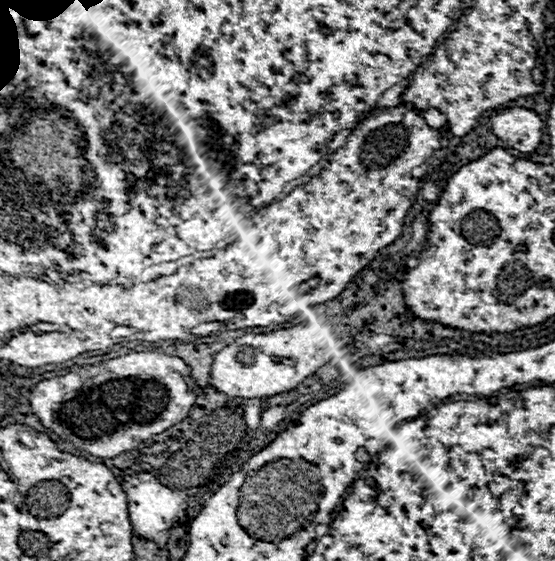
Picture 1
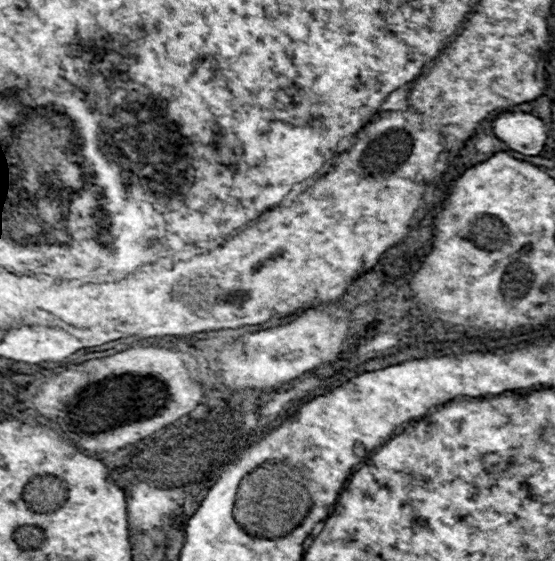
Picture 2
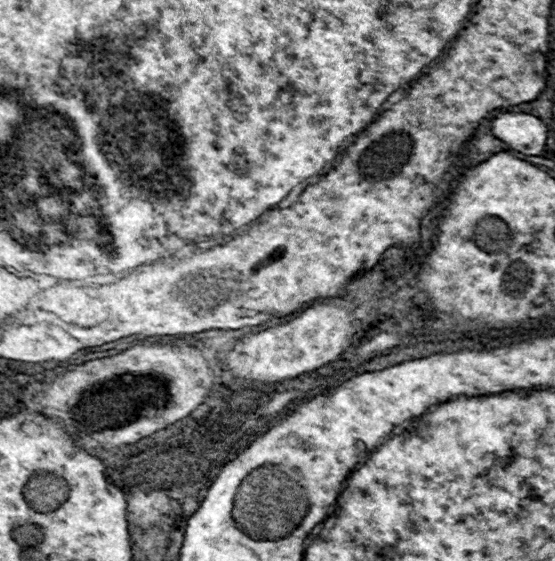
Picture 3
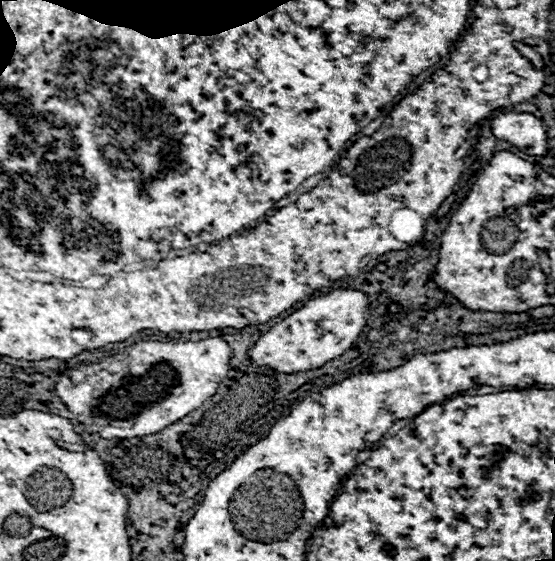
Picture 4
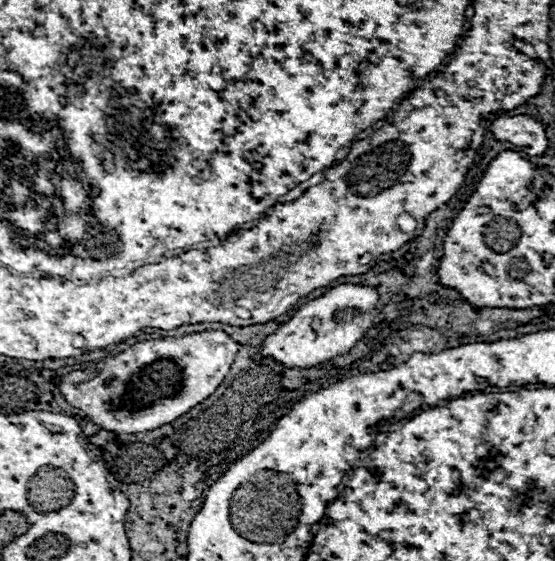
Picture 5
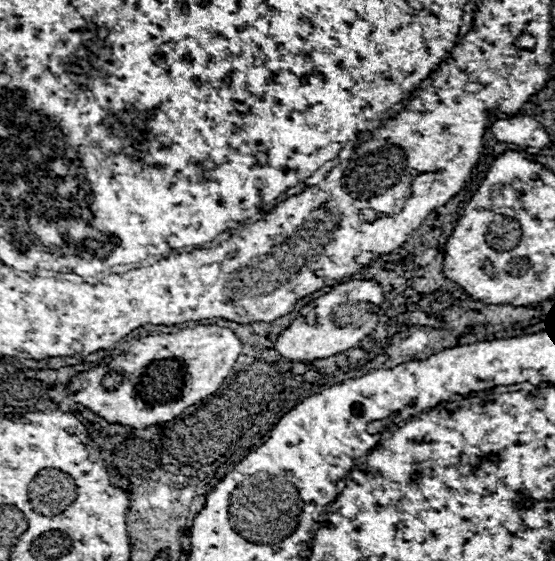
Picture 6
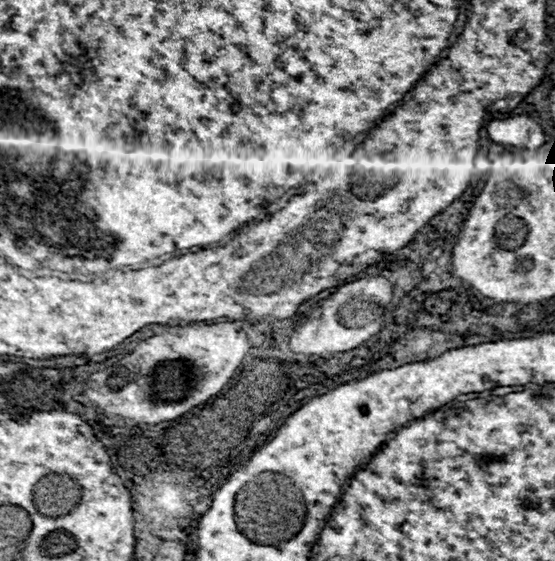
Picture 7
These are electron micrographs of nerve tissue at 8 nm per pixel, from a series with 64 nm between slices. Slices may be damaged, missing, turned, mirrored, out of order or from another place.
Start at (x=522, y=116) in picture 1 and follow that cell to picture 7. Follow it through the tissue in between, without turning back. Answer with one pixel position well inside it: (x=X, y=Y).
(x=523, y=131)

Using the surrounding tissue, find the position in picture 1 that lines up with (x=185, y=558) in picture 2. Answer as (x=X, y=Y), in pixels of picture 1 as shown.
(x=188, y=560)

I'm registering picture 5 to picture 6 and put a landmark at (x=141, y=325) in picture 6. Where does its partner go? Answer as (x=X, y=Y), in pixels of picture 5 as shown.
(x=141, y=325)

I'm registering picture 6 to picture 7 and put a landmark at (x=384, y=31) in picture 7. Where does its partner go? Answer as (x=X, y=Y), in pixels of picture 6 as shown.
(x=389, y=31)

